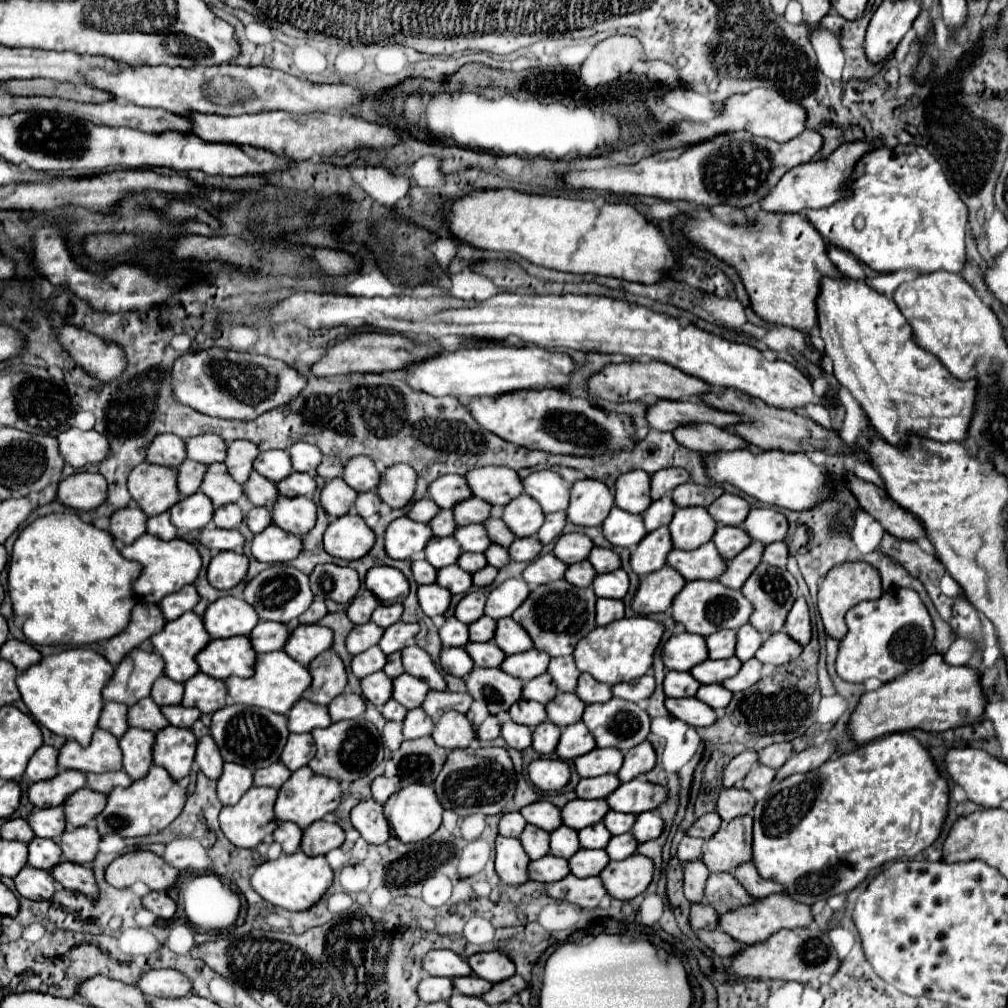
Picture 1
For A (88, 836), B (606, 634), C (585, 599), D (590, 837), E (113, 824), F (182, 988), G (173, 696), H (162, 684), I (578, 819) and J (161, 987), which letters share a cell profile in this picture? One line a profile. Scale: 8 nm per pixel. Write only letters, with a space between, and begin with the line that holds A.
A
B
C
D
E
F J
G H
I

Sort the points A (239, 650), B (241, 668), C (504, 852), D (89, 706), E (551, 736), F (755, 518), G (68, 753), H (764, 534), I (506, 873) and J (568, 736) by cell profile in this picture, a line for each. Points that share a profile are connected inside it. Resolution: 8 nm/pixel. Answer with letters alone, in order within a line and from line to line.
A B
C I
D
E
F H
G
J

